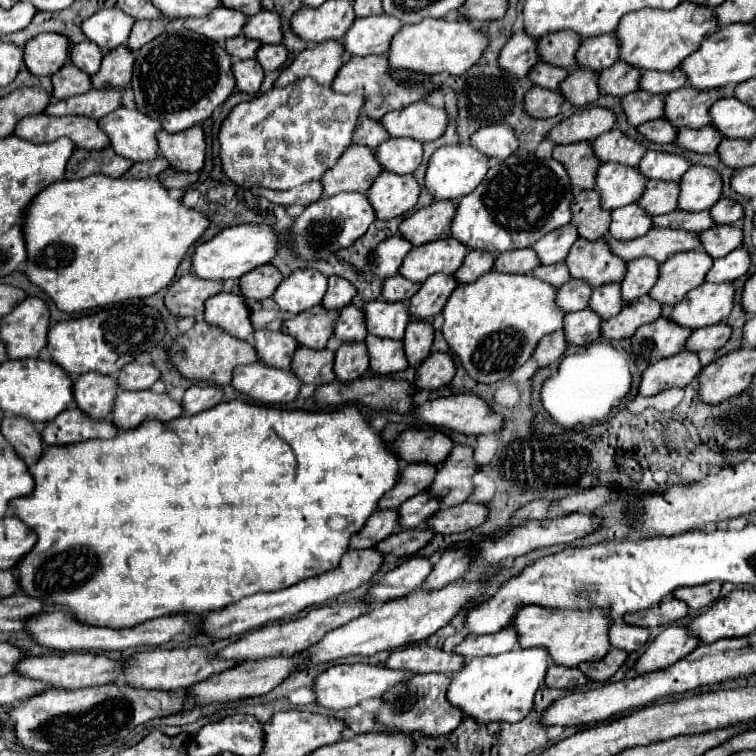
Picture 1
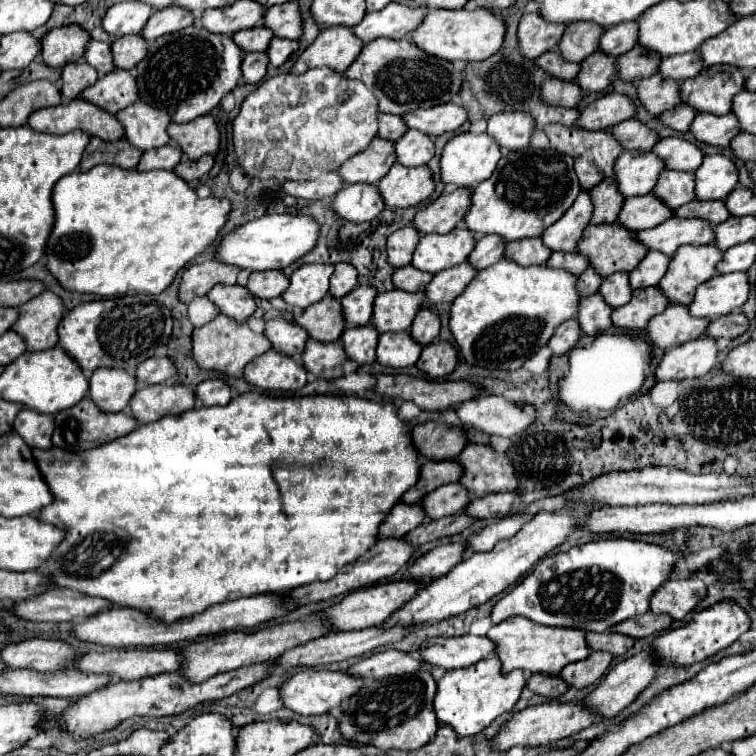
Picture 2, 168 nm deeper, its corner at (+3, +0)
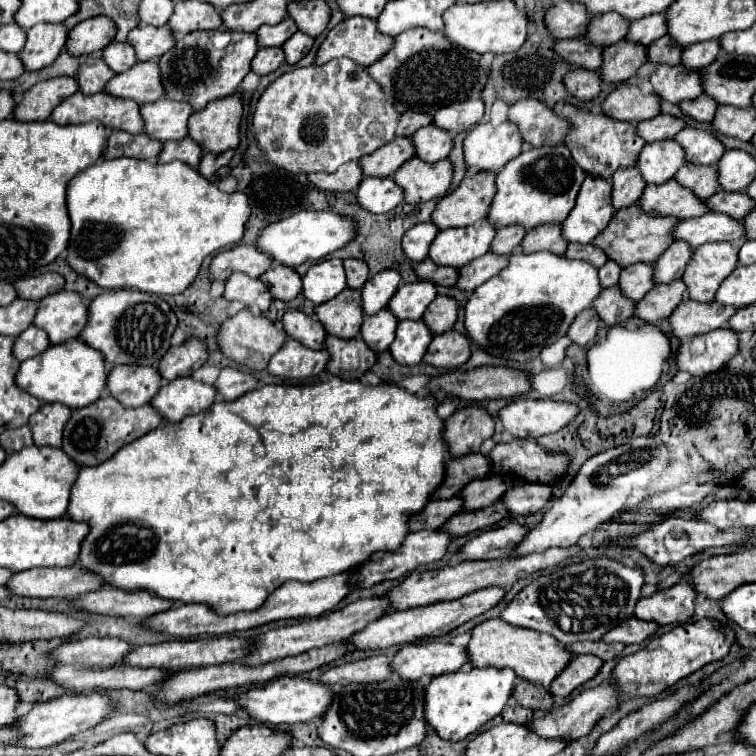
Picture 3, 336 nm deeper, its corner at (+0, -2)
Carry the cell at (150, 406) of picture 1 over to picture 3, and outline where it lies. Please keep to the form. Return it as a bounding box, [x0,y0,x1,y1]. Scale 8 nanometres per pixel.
[151,376,215,422]

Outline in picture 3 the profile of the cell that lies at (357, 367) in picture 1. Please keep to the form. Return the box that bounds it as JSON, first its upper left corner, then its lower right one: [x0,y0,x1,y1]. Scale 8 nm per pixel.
[361,308,399,352]

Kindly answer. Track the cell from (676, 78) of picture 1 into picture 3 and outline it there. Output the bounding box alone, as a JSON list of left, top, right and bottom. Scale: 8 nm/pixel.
[683,40,721,70]

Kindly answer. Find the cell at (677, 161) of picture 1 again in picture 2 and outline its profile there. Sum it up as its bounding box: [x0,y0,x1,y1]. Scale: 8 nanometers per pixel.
[652,136,704,172]

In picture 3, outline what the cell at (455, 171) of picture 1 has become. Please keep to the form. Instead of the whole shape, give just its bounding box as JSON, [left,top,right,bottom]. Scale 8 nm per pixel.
[465,120,521,172]

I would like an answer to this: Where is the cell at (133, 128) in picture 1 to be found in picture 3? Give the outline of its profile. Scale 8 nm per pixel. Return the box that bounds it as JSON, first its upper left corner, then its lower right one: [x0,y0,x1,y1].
[141,98,193,142]

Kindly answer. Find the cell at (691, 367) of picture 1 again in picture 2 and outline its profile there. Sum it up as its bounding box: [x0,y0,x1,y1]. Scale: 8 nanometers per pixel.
[654,336,716,382]

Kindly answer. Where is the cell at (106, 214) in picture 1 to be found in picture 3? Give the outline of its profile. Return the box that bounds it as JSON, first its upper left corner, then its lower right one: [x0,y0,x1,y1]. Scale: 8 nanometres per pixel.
[67,158,251,294]

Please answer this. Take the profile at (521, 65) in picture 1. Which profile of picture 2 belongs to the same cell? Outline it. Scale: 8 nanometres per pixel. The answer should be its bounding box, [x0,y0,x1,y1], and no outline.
[518,12,564,60]

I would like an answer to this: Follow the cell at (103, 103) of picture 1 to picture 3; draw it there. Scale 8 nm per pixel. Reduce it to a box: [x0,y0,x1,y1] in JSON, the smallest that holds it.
[105,60,165,104]

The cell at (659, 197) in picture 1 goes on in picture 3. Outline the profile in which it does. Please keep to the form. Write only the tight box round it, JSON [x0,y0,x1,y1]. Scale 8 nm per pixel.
[677,162,719,200]

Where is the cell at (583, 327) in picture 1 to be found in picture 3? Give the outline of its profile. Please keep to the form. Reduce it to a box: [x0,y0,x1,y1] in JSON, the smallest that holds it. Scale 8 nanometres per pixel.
[593,286,637,326]

